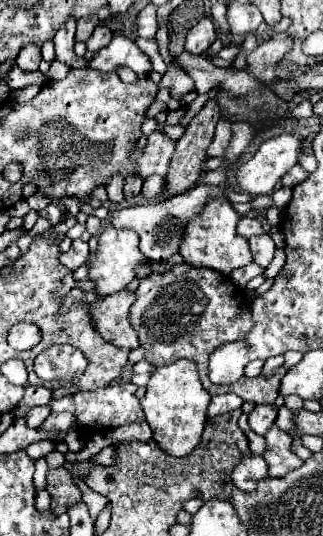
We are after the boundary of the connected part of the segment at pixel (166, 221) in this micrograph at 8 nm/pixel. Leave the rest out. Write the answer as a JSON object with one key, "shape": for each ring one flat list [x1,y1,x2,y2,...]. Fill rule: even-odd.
{"shape":[[194,186,176,198,166,198,162,202,114,210,110,214,110,224,114,228,134,230,140,238,140,250,144,252,146,258,170,258,172,254,178,252,178,246,182,242,184,224,188,220,192,220,210,198,226,198,226,196,224,196,224,190,218,186]]}

